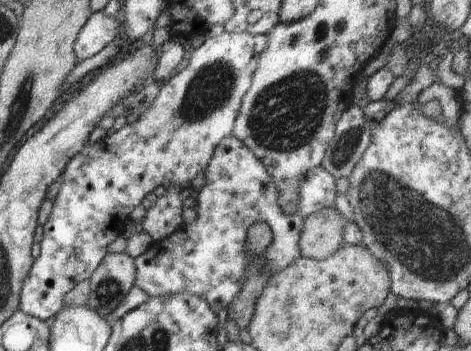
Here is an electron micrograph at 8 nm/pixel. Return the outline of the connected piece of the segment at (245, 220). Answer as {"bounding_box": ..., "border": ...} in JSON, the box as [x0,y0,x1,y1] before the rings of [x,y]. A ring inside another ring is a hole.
{"bounding_box":[135,137,336,314],"border":[[[235,137],[224,138],[216,148],[214,156],[206,168],[206,182],[198,192],[196,221],[190,226],[182,226],[184,234],[176,232],[174,238],[152,244],[150,252],[156,252],[152,266],[148,266],[146,256],[135,259],[135,286],[142,288],[148,297],[166,294],[194,294],[208,302],[208,306],[218,314],[230,305],[232,298],[240,292],[246,280],[244,268],[248,264],[264,266],[268,277],[288,264],[301,258],[298,238],[302,232],[302,222],[306,216],[335,207],[336,182],[323,167],[312,168],[306,172],[298,186],[298,210],[286,214],[280,208],[280,194],[270,178],[266,166]],[[256,222],[266,222],[273,231],[273,241],[262,258],[248,258],[246,230]]]}

